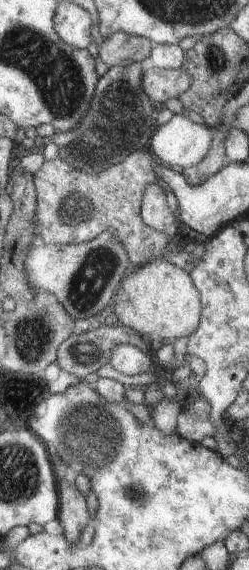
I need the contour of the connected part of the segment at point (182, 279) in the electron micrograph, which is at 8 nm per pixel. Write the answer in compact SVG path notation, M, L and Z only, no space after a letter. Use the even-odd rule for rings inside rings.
M161 259L147 262L131 275L123 278L118 285L112 304L112 314L115 313L119 323L139 331L140 335L147 338L155 349L164 343L171 342L172 339L190 336L199 325L201 312L200 295L191 276L173 263Z

